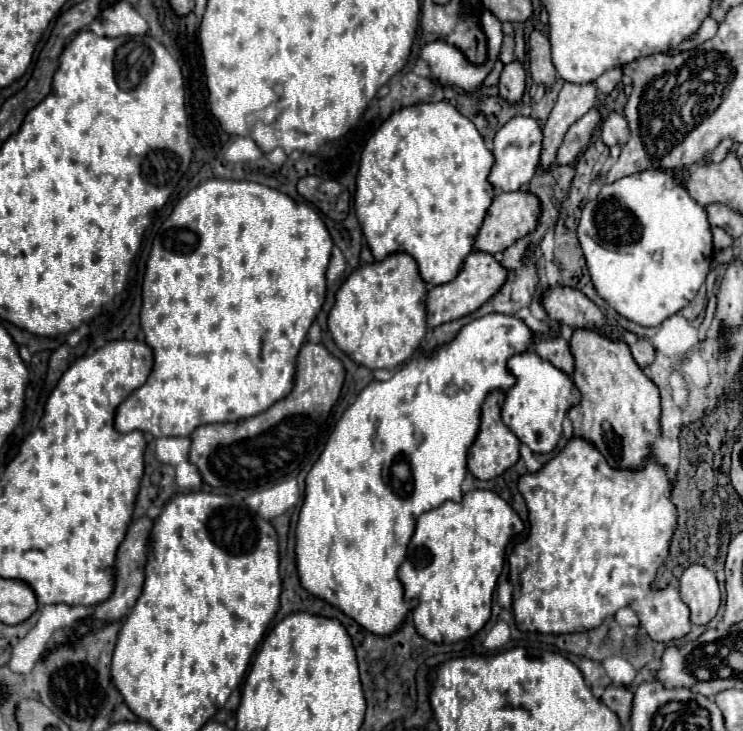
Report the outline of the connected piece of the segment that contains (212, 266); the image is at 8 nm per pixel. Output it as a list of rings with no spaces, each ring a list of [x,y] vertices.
[[[209,179],[189,191],[173,209],[171,217],[163,221],[161,237],[155,237],[151,255],[147,261],[147,271],[143,279],[143,307],[141,307],[141,329],[145,333],[147,345],[153,349],[155,365],[143,387],[133,391],[117,409],[115,429],[121,433],[131,433],[135,429],[147,431],[153,437],[189,437],[197,427],[212,423],[235,422],[245,417],[253,417],[269,409],[275,401],[283,399],[293,389],[295,371],[297,371],[297,355],[301,345],[305,343],[307,331],[315,321],[323,301],[325,301],[325,271],[329,265],[333,241],[321,216],[315,208],[306,202],[293,201],[289,195],[279,193],[277,189],[265,187],[253,181],[229,181],[229,179]]]

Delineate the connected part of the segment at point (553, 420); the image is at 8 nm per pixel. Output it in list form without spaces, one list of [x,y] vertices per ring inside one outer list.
[[[525,351],[515,355],[507,363],[509,371],[517,377],[517,383],[507,391],[505,405],[501,409],[503,423],[525,443],[533,453],[551,453],[563,433],[563,419],[571,407],[579,405],[581,395],[569,375],[555,369],[549,361],[543,361],[537,353]]]

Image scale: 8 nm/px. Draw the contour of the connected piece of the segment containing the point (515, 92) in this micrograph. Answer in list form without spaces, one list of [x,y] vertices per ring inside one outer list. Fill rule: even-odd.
[[[519,61],[505,65],[499,79],[499,97],[511,105],[521,103],[525,93],[525,69]]]

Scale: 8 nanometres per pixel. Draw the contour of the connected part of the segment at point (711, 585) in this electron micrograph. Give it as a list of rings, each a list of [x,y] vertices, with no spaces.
[[[691,565],[679,579],[681,601],[691,609],[691,623],[707,625],[719,611],[721,593],[715,573],[703,565]]]

